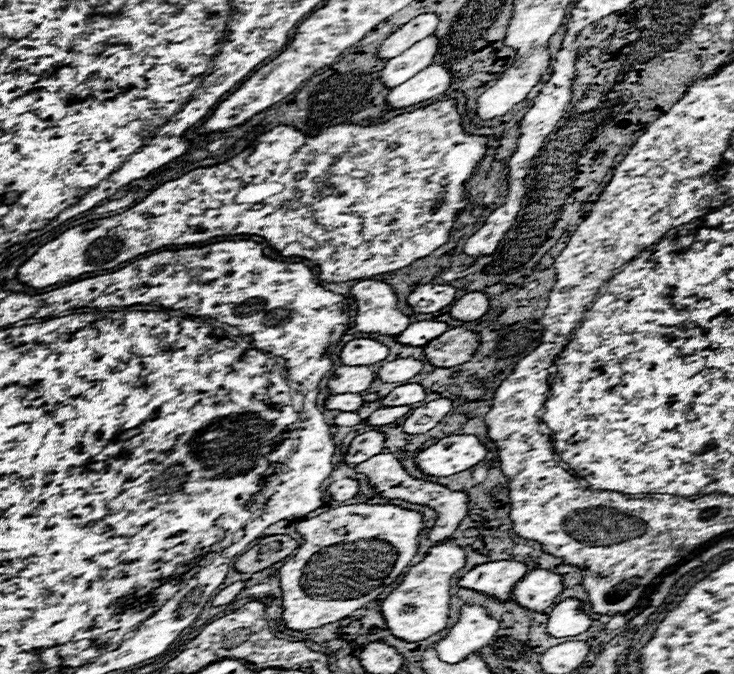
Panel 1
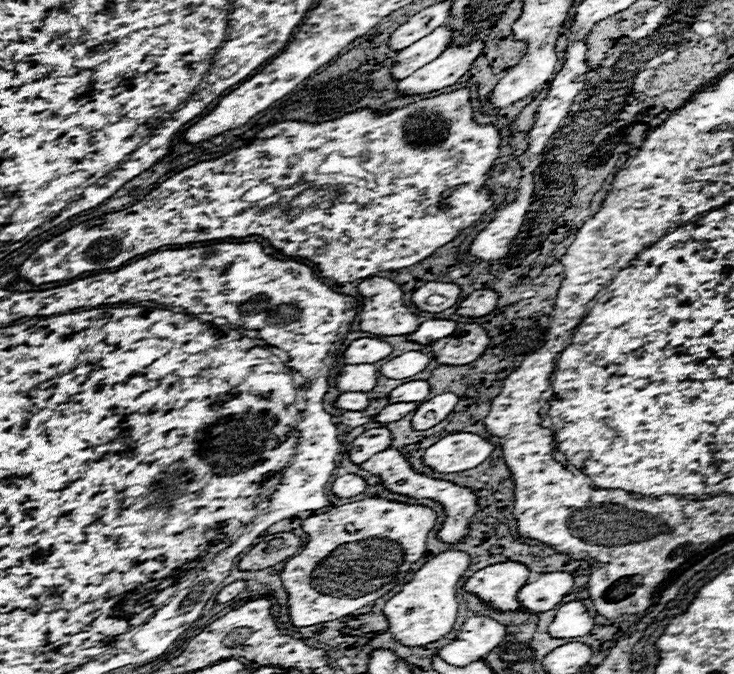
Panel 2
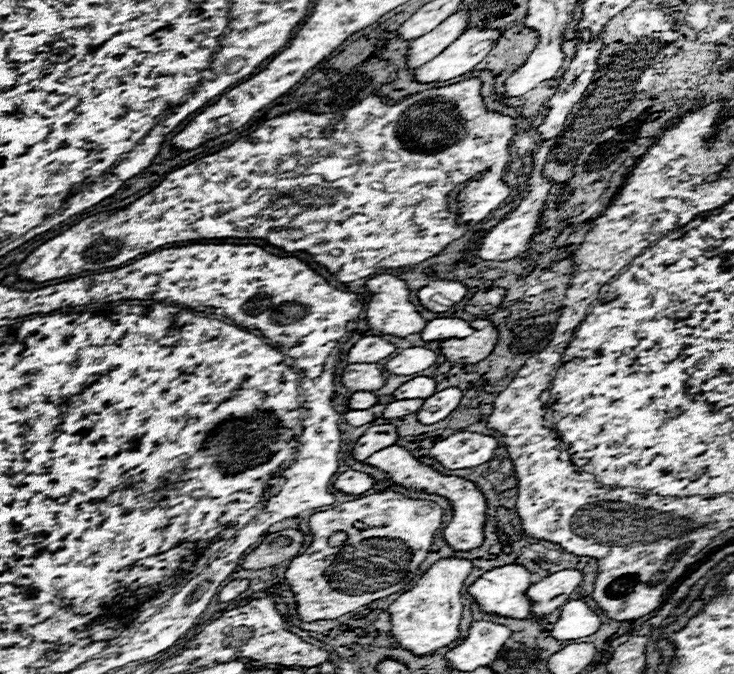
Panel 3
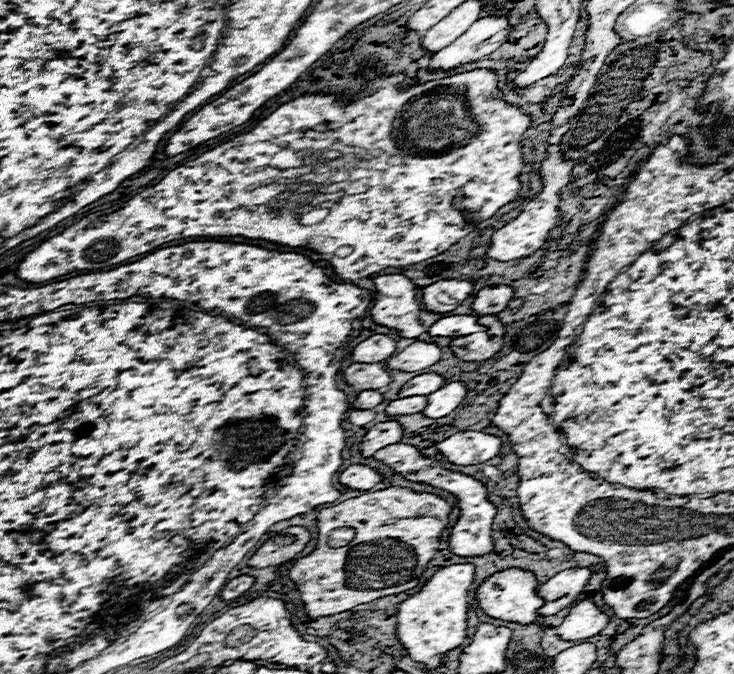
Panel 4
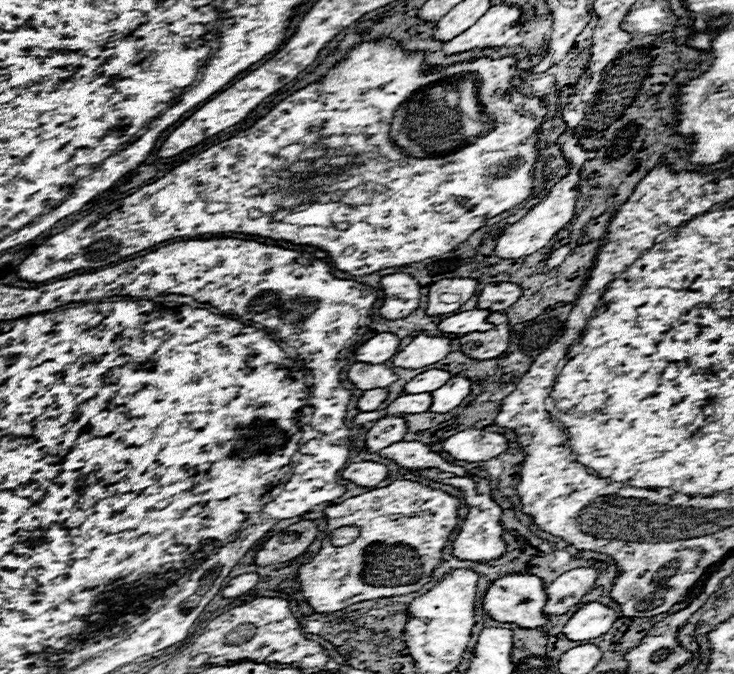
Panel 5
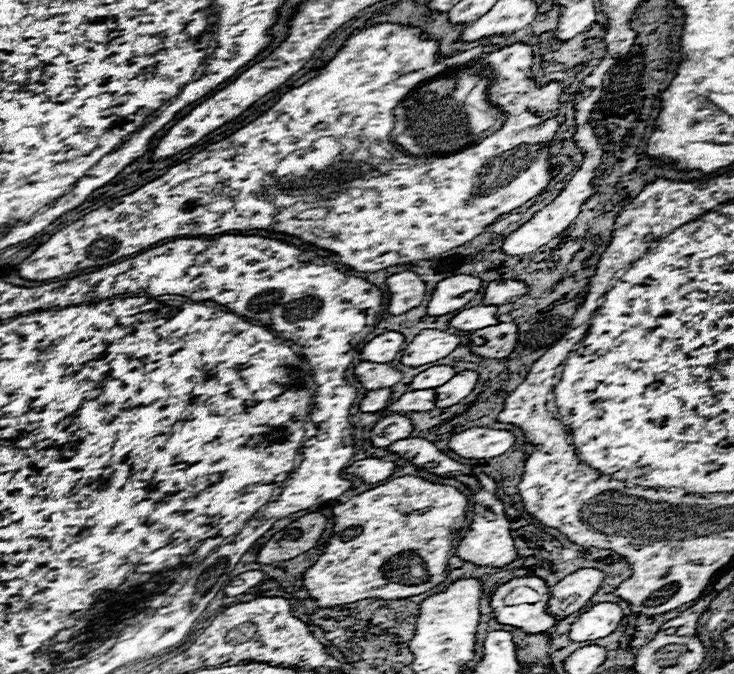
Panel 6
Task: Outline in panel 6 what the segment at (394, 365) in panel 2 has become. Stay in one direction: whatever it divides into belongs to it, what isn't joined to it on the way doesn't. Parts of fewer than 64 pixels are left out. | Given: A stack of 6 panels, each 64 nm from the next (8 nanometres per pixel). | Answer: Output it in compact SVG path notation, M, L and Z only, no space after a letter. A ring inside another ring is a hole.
M422 330L402 352L400 362L406 366L432 364L440 358L446 358L454 348L458 348L460 336L450 334L448 330Z

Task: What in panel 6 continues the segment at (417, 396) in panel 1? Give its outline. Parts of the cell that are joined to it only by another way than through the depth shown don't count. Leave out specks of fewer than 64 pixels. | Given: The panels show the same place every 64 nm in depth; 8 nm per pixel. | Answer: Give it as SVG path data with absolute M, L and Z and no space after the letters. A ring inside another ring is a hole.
M430 366L412 380L412 388L438 388L452 376L456 376L456 368L452 366Z

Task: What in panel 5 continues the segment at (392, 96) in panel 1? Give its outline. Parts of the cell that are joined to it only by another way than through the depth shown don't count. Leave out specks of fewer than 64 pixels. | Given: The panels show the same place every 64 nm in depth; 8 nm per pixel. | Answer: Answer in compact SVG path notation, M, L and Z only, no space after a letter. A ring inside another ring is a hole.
M512 4L492 6L472 28L446 42L444 52L454 54L482 46L502 46L522 30L524 22L520 22L520 18L522 10Z

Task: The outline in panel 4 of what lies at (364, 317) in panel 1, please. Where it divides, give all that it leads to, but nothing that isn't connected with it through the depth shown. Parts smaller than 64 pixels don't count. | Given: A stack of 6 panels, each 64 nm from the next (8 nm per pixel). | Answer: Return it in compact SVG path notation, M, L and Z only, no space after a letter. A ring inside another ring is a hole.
M386 274L374 280L376 298L370 308L372 318L388 328L400 330L402 338L416 338L426 328L418 322L418 300L416 286L404 274Z

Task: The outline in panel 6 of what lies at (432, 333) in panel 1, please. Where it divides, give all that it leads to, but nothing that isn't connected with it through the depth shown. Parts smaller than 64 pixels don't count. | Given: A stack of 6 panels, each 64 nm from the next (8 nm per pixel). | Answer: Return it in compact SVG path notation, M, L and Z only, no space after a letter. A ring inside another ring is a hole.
M474 306L468 310L462 310L460 314L456 314L450 322L452 328L458 330L466 330L466 332L474 332L486 326L492 326L498 322L496 318L498 314L498 306Z

